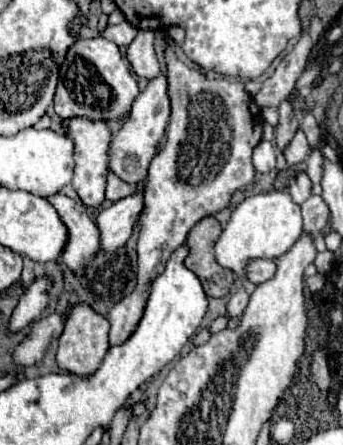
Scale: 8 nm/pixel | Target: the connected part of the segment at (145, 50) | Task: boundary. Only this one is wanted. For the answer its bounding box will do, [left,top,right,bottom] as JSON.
[127,29,159,79]

